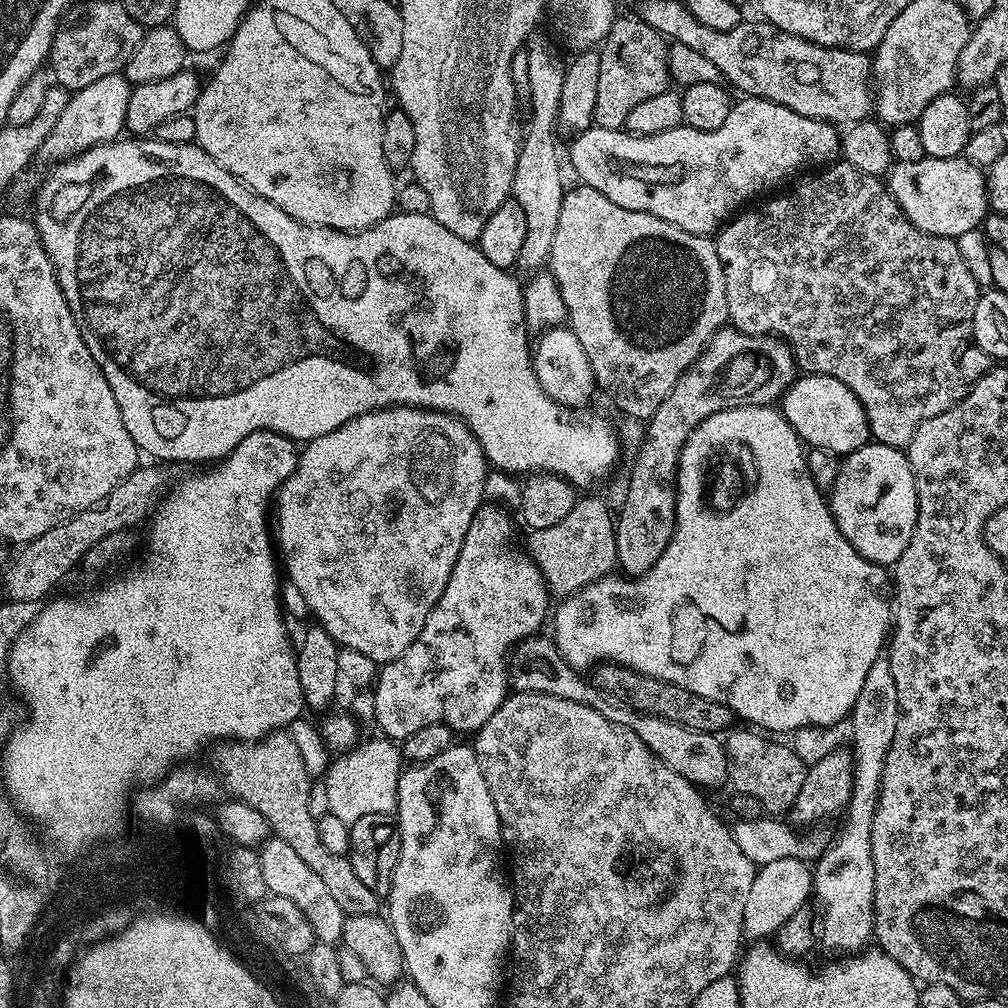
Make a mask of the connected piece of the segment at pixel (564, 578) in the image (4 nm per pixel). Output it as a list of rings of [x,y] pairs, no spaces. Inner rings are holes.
[[[598,495],[577,499],[576,505],[554,526],[533,528],[527,533],[526,551],[544,575],[549,593],[556,598],[573,596],[598,582],[617,567],[614,512]]]

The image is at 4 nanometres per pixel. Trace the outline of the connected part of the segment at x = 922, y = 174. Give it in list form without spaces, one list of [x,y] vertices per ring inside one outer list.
[[[925,156],[918,162],[896,162],[886,173],[886,187],[904,211],[904,217],[926,234],[951,236],[980,228],[988,207],[988,181],[985,169],[959,156]]]

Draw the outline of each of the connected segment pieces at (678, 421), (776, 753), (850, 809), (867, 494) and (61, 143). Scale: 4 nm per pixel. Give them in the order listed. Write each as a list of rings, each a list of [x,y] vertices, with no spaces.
[[[725,326],[720,328],[714,334],[714,338],[710,338],[708,345],[702,350],[702,354],[694,363],[689,366],[682,374],[682,378],[678,378],[678,382],[674,382],[674,390],[670,390],[670,394],[666,394],[666,399],[662,401],[662,406],[658,406],[651,418],[646,422],[646,431],[644,434],[644,443],[635,449],[632,460],[632,472],[627,473],[629,490],[638,490],[638,502],[650,510],[656,512],[666,512],[670,508],[670,514],[676,514],[676,471],[680,468],[680,451],[686,442],[686,438],[690,438],[690,434],[694,434],[694,430],[698,426],[702,426],[702,422],[706,422],[706,418],[710,418],[710,414],[721,412],[733,403],[732,396],[724,388],[719,388],[716,383],[727,373],[728,367],[739,356],[750,356],[760,354],[767,344],[770,344],[767,336],[747,336],[745,332],[740,332],[737,328]]]
[[[756,730],[736,731],[729,731],[726,736],[730,784],[736,787],[735,791],[739,795],[758,798],[765,813],[787,813],[794,798],[798,798],[798,790],[802,790],[802,782],[806,782],[808,765],[802,762],[802,758],[798,758],[798,754],[794,754],[794,750],[787,743],[779,744],[776,741],[779,739],[769,738]]]
[[[880,655],[870,666],[866,674],[866,682],[862,682],[862,690],[858,690],[858,698],[854,702],[850,713],[852,721],[852,739],[850,751],[852,761],[856,764],[854,770],[854,790],[843,813],[844,825],[840,828],[840,837],[833,839],[829,847],[824,849],[824,855],[814,864],[814,893],[816,900],[824,907],[824,917],[820,920],[820,928],[824,933],[818,940],[836,952],[859,953],[867,940],[874,936],[874,858],[870,846],[870,834],[874,826],[876,801],[880,798],[880,783],[882,770],[886,762],[886,754],[890,750],[890,742],[894,742],[894,730],[898,730],[898,690],[894,687],[894,674],[890,670],[887,655]]]
[[[875,442],[863,444],[858,450],[848,453],[839,461],[836,469],[836,481],[830,489],[830,507],[832,520],[838,526],[838,530],[842,530],[850,546],[854,546],[854,550],[858,550],[862,558],[875,564],[895,565],[914,534],[918,518],[916,476],[912,472],[907,455],[899,448]]]
[[[115,72],[71,93],[66,102],[66,110],[62,110],[58,122],[54,122],[54,130],[50,130],[46,142],[42,142],[42,146],[36,151],[35,159],[48,164],[47,166],[55,166],[99,144],[111,144],[125,131],[126,108],[130,106],[132,89],[133,85],[127,77]]]

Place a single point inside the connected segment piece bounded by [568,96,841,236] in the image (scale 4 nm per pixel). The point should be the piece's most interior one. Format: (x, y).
(692, 178)

